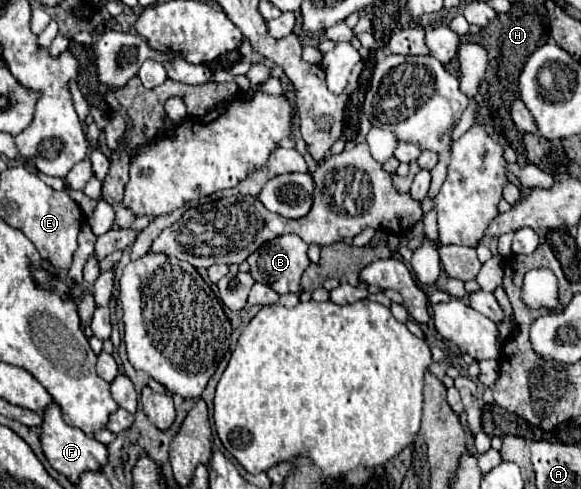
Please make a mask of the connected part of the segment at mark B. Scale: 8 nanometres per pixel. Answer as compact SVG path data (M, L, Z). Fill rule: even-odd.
M283 234L269 240L247 258L255 282L271 286L277 294L299 292L299 280L311 264L307 244L295 234Z

